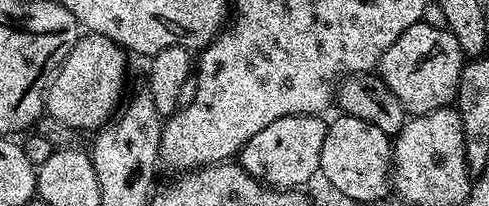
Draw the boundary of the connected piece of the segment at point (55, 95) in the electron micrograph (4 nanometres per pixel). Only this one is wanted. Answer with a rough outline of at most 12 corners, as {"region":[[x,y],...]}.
{"region":[[82,35],[50,79],[48,115],[97,130],[125,92],[125,49]]}

